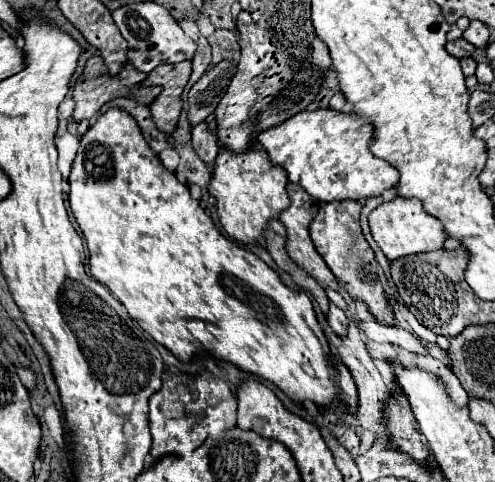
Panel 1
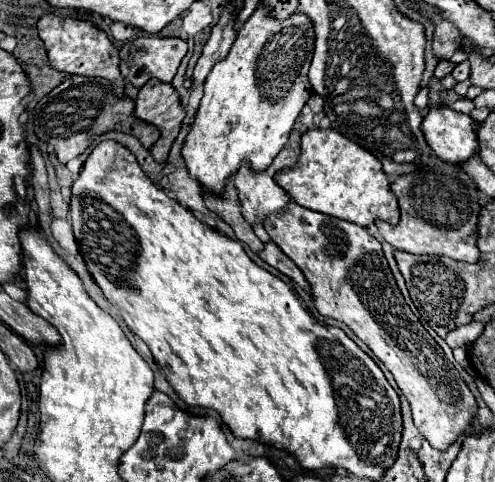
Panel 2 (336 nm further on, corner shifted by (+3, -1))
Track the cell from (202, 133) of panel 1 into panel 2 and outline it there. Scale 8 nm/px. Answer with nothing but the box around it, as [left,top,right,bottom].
[192,7,238,87]

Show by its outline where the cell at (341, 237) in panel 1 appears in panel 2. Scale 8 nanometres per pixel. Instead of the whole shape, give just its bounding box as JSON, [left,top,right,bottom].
[264,201,476,449]

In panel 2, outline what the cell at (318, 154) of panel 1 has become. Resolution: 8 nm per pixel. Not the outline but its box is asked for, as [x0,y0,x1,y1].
[276,129,400,227]

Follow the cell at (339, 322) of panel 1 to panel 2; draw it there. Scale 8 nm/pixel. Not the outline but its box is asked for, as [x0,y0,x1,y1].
[258,241,310,291]

